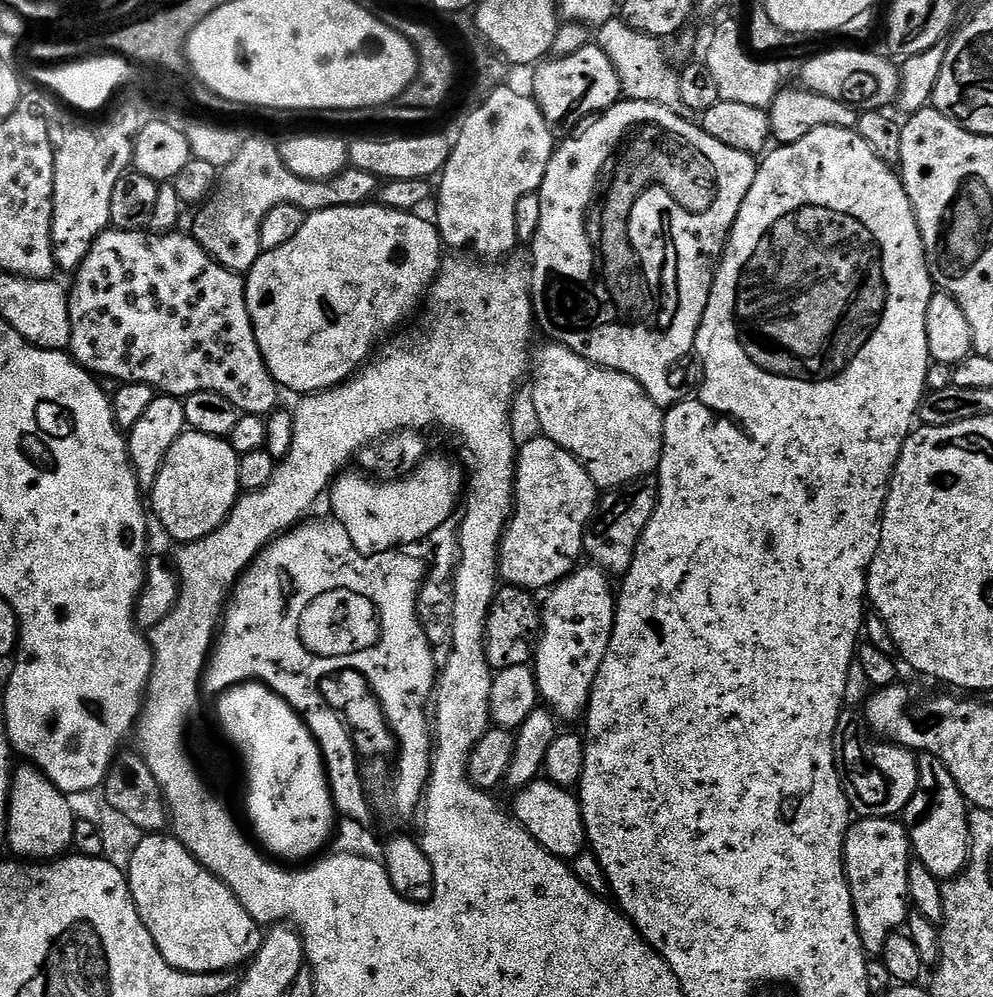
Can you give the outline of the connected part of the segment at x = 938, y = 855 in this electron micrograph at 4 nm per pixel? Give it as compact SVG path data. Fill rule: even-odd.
M921 755L918 786L902 813L915 859L941 882L955 880L968 864L968 814L970 805L954 782L950 770L938 758Z

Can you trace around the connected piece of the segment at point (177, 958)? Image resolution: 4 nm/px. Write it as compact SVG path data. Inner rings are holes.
M145 835L126 875L138 914L172 967L182 972L227 972L247 965L256 955L262 939L261 925L246 914L232 891L171 835Z

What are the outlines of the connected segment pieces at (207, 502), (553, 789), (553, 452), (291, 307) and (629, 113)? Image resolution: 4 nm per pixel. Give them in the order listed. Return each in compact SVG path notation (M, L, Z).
M186 430L177 438L174 446L170 446L170 450L158 470L158 478L150 489L150 512L155 523L157 520L164 527L165 534L170 539L176 540L177 545L201 540L206 538L206 534L218 530L222 526L222 522L226 522L230 510L242 495L238 478L239 465L240 457L229 446L227 439Z
M537 778L519 789L515 796L516 801L510 807L515 823L525 828L547 852L562 861L571 862L577 854L585 851L586 833L580 801L569 789L559 788L546 778Z
M543 434L534 437L532 441L520 446L516 453L516 462L514 465L514 503L512 505L512 513L510 519L504 524L504 536L500 539L500 558L498 561L499 579L503 581L505 585L514 588L527 588L529 590L537 590L536 588L548 590L559 584L564 577L569 576L577 565L581 563L582 553L584 551L584 532L588 529L588 519L592 516L593 512L595 512L597 503L598 489L596 483L592 481L590 474L569 452L562 450L562 446L558 446L554 441L549 440L548 437Z
M369 202L349 208L327 208L321 212L307 213L302 230L298 230L298 234L294 234L294 238L290 238L286 246L278 246L278 250L261 252L252 269L246 273L244 293L248 303L248 313L254 326L254 338L277 385L284 390L289 388L292 392L300 392L299 394L323 393L328 388L337 388L344 381L357 375L369 363L376 340L390 335L407 318L408 312L414 311L419 306L423 296L425 299L426 293L431 289L436 277L440 275L442 267L440 248L442 249L440 231L431 219L423 220L416 212L399 212L393 208L383 208L379 202Z
M627 98L621 99L612 108L607 108L606 111L599 113L595 119L585 123L579 131L569 135L565 140L568 141L566 141L561 148L559 145L559 147L553 151L552 157L550 158L550 166L546 166L546 178L542 182L542 186L538 193L540 201L542 202L542 218L538 218L538 230L530 245L530 251L532 251L532 280L530 276L530 295L532 297L532 311L534 313L535 323L538 325L539 331L541 328L541 330L548 335L545 337L547 337L549 341L566 345L571 352L578 354L582 358L586 358L592 364L597 364L603 368L609 368L610 370L621 372L630 378L634 378L646 390L646 394L652 401L654 401L654 403L661 406L679 404L681 400L685 399L686 392L684 392L684 372L682 369L676 367L678 367L688 355L690 357L693 355L696 346L696 335L700 329L700 323L702 322L704 311L706 310L708 299L710 298L712 277L716 275L720 257L724 255L724 246L727 244L728 235L732 232L734 222L738 218L738 210L742 206L742 202L746 198L746 194L750 190L750 186L756 177L756 169L758 167L757 157L751 152L743 152L742 150L734 150L730 146L722 146L722 142L710 138L710 134L706 134L699 123L678 118L666 106L655 104L654 102L642 102L641 100L630 100Z

